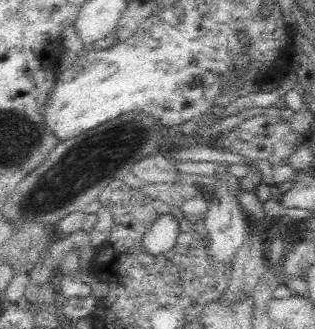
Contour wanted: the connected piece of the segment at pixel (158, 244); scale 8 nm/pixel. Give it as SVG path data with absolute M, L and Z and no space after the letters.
M161 215L151 226L142 239L142 248L150 254L166 251L177 241L179 225L173 215Z

